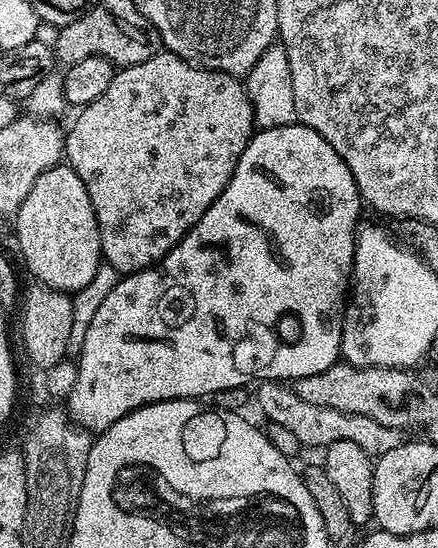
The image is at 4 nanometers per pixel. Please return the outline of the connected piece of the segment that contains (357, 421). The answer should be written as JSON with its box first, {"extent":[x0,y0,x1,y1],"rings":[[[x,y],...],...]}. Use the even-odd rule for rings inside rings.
{"extent":[255,382,405,458],"rings":[[[263,382],[258,385],[255,392],[255,400],[259,403],[259,408],[263,411],[264,421],[286,426],[286,428],[298,438],[300,445],[311,448],[322,449],[333,442],[348,440],[357,442],[361,450],[365,450],[373,458],[378,458],[389,454],[397,445],[404,443],[405,436],[400,429],[381,426],[381,422],[364,420],[362,418],[332,418],[327,414],[313,414],[309,402],[302,398],[297,398],[297,394],[286,383],[283,382]]]}

